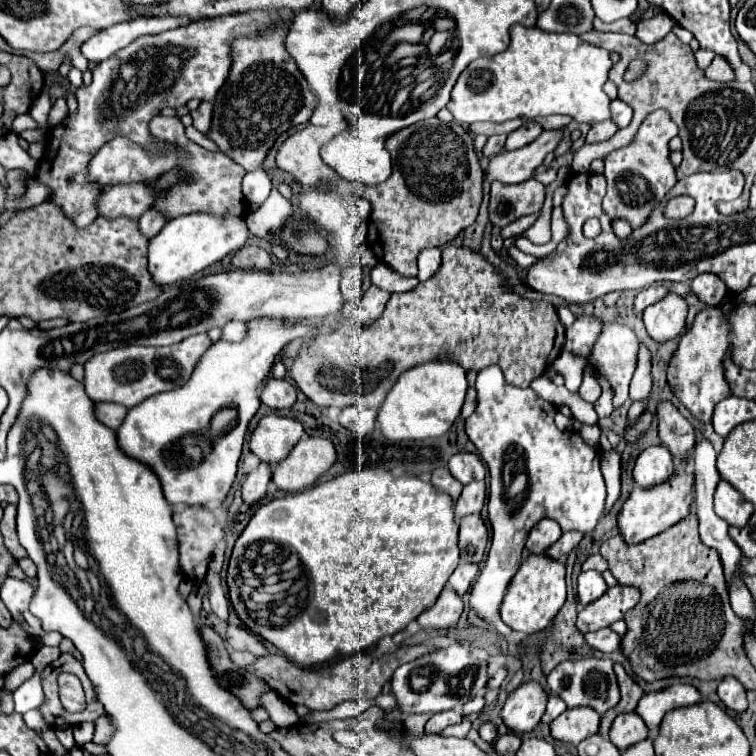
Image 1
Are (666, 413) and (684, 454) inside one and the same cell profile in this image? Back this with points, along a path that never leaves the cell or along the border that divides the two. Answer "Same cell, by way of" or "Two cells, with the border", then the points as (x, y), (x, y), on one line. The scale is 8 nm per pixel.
Same cell, by way of (671, 442)

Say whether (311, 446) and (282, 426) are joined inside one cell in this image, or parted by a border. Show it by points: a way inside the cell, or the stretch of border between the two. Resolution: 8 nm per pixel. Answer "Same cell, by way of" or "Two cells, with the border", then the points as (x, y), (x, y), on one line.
Two cells, with the border (273, 469), (283, 459), (287, 458), (287, 455), (291, 453), (291, 449), (305, 435)

